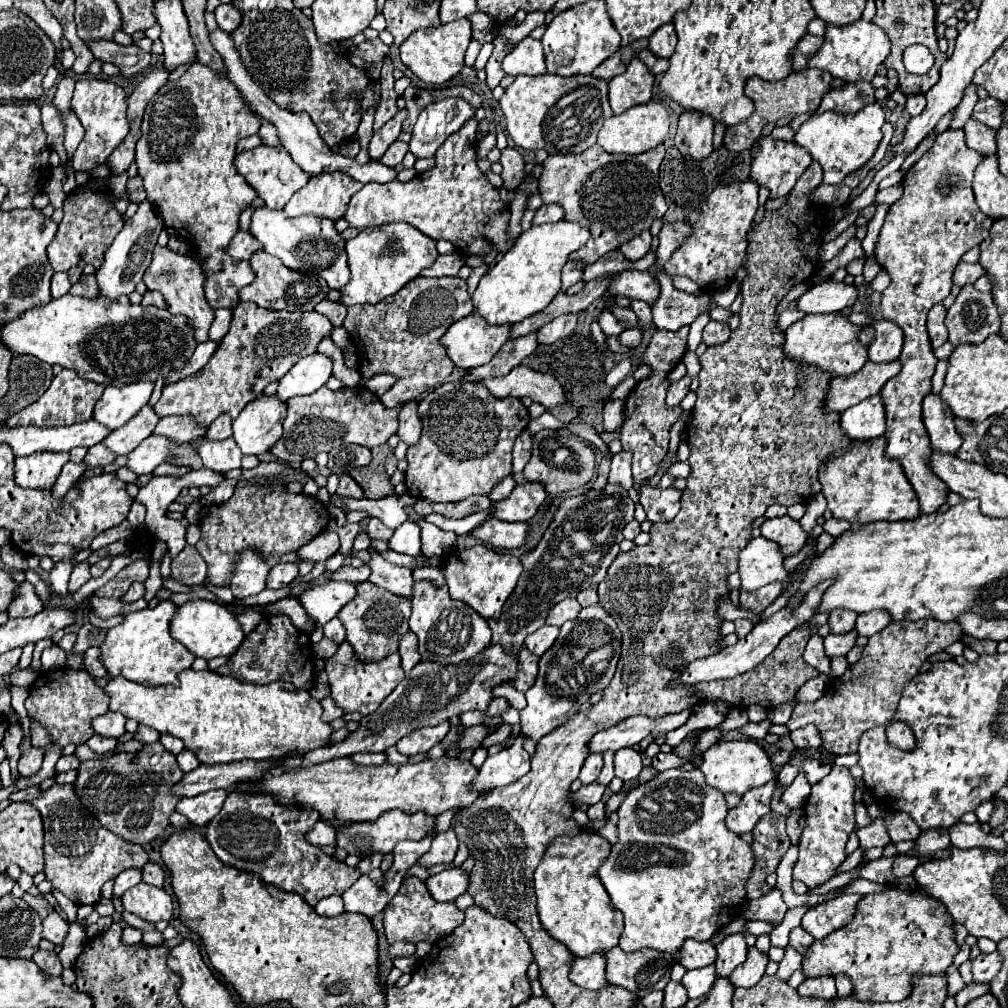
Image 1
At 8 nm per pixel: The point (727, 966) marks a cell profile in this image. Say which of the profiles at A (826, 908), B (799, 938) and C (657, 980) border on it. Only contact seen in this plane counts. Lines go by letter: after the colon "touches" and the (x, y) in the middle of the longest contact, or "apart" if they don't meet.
A: apart
B: apart
C: apart

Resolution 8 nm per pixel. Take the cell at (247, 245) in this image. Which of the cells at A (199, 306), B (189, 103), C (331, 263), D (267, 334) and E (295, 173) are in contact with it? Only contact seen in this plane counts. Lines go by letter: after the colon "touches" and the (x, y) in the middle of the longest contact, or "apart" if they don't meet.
A: apart
B: touches (228, 245)
C: touches (256, 238)
D: apart
E: apart

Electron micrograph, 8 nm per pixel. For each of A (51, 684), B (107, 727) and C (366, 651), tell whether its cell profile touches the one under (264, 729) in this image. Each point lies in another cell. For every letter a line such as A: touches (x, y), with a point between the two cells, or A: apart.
A: touches (108, 697)
B: touches (120, 712)
C: apart

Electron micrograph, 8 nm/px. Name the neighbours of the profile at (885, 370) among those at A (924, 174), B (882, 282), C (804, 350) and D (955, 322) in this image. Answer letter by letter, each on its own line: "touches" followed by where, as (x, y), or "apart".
A: touches (891, 377)
B: apart
C: touches (852, 373)
D: apart

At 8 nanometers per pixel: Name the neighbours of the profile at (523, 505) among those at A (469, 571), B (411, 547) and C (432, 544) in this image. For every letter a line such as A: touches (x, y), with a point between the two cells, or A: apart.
A: apart
B: apart
C: apart

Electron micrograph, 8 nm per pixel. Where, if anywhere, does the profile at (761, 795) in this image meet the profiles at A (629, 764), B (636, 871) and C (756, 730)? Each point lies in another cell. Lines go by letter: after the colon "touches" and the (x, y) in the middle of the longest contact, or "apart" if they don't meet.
A: apart
B: touches (727, 826)
C: apart

